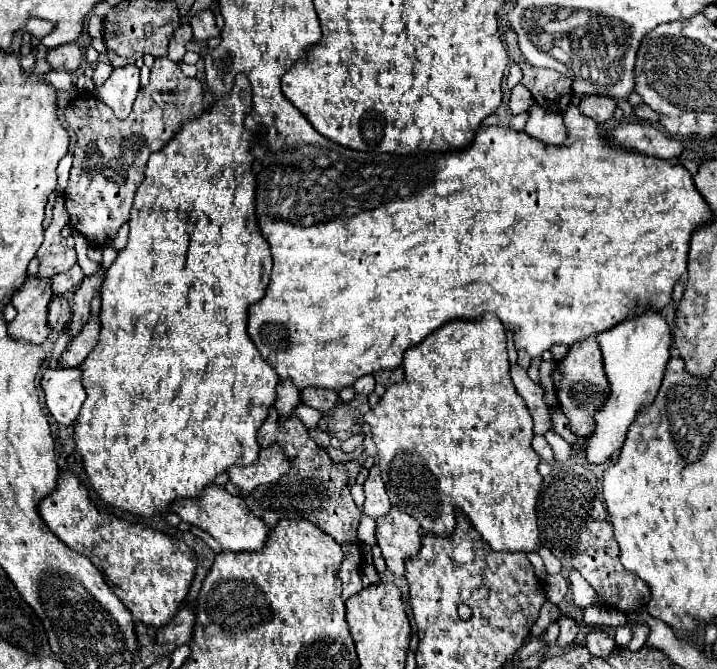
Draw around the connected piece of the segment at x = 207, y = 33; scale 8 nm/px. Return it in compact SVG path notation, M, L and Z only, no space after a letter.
M209 9L197 11L191 17L191 27L193 27L193 35L197 41L207 41L211 37L219 37L219 29L215 25L213 11L209 11Z

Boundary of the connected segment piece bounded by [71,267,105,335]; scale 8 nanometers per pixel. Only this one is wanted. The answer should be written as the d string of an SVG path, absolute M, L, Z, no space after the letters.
M99 267L97 273L85 277L83 283L75 289L75 293L73 293L73 317L71 317L71 333L73 335L77 335L79 327L83 327L89 321L89 317L91 317L89 305L97 293L97 289L101 287L103 279L105 279L105 269Z

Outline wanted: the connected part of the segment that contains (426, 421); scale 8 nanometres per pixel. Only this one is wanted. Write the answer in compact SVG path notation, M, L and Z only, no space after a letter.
M485 313L483 319L479 321L453 321L443 325L441 329L433 331L427 339L423 339L419 345L411 347L405 351L403 357L403 369L405 369L405 379L397 385L387 387L385 395L381 397L379 405L365 413L365 423L371 427L373 441L377 445L377 461L381 469L381 477L385 481L387 495L391 499L391 505L405 511L407 515L415 517L421 523L421 533L433 533L437 537L451 535L455 531L455 511L463 509L463 513L469 517L473 523L475 531L491 545L493 551L507 551L507 553L533 553L539 547L539 531L537 531L537 513L535 505L539 499L539 491L543 485L543 477L537 471L539 465L539 455L531 447L533 439L533 419L523 403L523 399L517 395L511 375L509 375L509 359L507 359L507 349L505 349L505 329L501 321L497 319L495 313Z

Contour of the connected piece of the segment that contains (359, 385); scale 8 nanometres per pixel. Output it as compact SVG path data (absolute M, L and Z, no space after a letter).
M373 375L361 377L361 379L353 385L353 389L355 389L357 393L363 393L363 395L369 395L369 393L373 391L373 387L375 387L375 379L373 379Z

